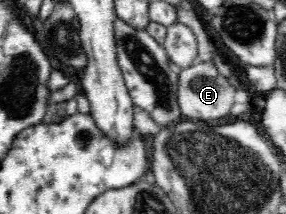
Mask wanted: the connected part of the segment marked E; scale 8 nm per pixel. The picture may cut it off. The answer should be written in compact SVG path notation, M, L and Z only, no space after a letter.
M197 64L191 68L178 70L177 78L177 107L183 118L206 122L231 116L229 106L233 102L234 88L227 79L218 74L211 64Z

